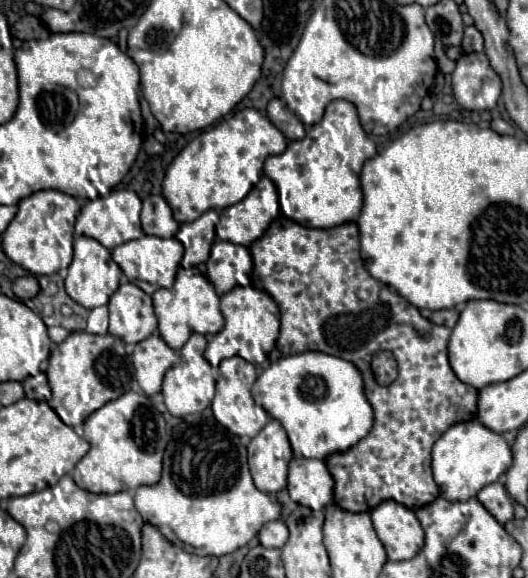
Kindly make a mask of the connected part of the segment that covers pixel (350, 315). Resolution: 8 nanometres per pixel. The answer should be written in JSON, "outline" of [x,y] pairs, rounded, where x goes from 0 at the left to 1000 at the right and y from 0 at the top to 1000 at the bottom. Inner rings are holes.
{"outline":[[[527,375],[515,382],[500,410],[473,424],[481,469],[477,493],[504,503],[530,535],[534,566],[523,600],[534,604],[538,614],[576,611],[576,607],[606,607],[629,618],[655,621],[678,635],[689,656],[693,690],[708,711],[708,735],[701,749],[682,760],[670,773],[629,784],[614,798],[621,815],[633,825],[633,870],[655,884],[686,888],[708,881],[723,867],[750,867],[780,884],[818,870],[833,846],[818,825],[818,770],[830,756],[860,732],[890,728],[902,721],[902,694],[905,676],[883,663],[875,663],[852,628],[848,628],[848,587],[852,569],[841,562],[822,562],[795,545],[795,538],[777,528],[761,510],[712,486],[689,462],[682,445],[682,413],[678,389],[652,386],[629,396],[591,396],[557,386],[553,379]],[[712,607],[742,607],[754,628],[754,652],[735,670],[723,670],[708,659],[701,642],[701,621]]]}

